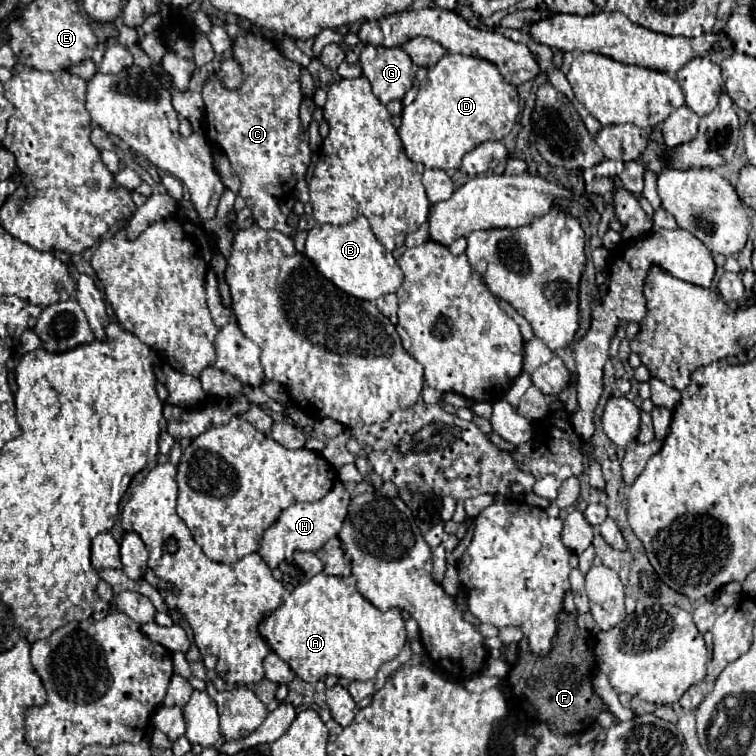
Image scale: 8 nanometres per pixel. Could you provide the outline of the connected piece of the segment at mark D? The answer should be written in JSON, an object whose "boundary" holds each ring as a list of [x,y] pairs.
{"boundary":[[[446,54],[436,66],[426,70],[414,102],[402,112],[398,134],[404,152],[414,162],[422,162],[426,168],[458,170],[466,152],[482,142],[506,138],[518,114],[518,90],[500,76],[492,62],[464,54]]]}

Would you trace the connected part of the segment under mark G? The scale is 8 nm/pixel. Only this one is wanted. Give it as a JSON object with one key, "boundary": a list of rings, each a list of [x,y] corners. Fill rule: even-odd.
{"boundary":[[[366,46],[360,54],[362,74],[370,80],[374,96],[388,104],[390,100],[402,100],[414,84],[412,60],[402,48]]]}

